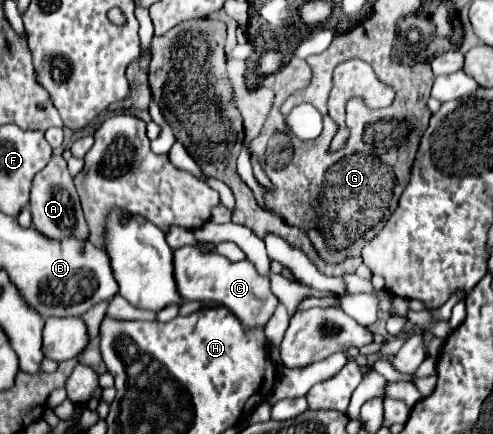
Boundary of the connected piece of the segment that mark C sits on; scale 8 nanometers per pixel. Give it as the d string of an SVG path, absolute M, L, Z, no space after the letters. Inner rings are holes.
M182 246L174 250L174 276L184 300L216 300L248 326L266 324L280 304L270 290L270 278L260 274L250 260L230 262L216 252L204 254L198 246Z

